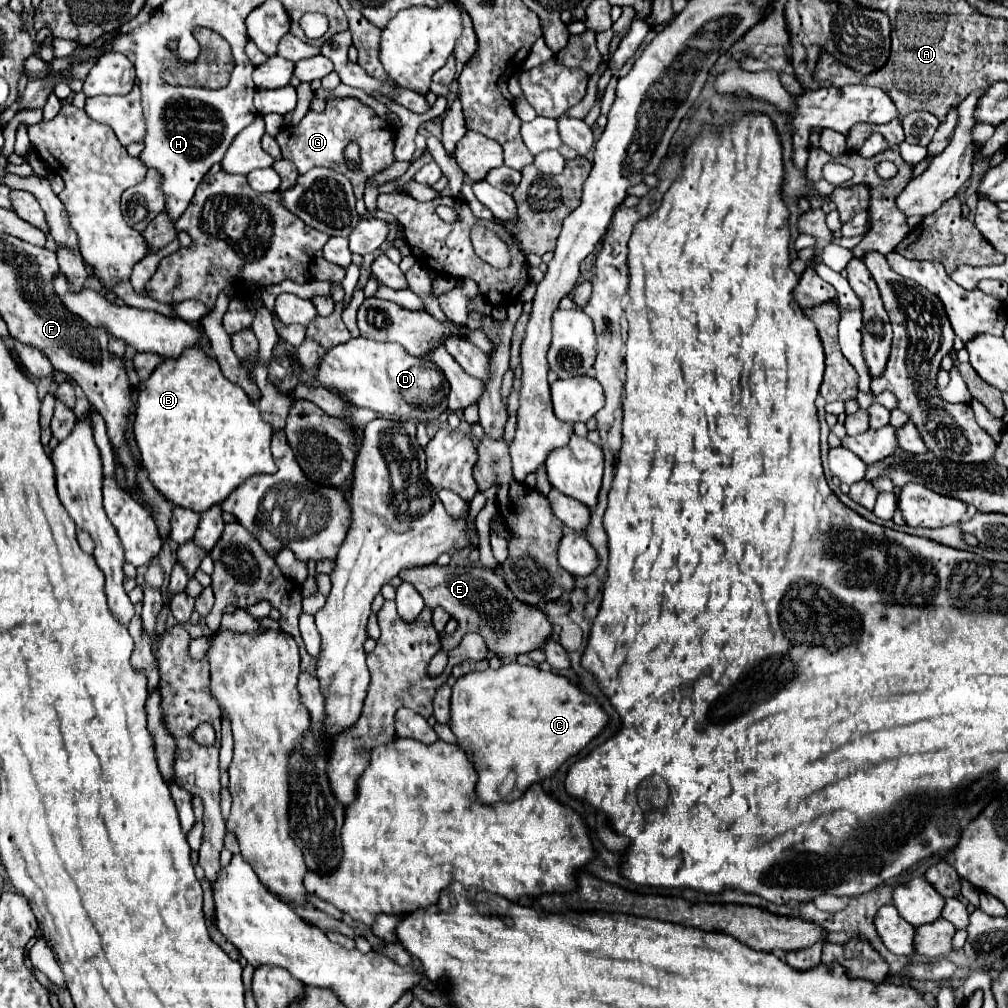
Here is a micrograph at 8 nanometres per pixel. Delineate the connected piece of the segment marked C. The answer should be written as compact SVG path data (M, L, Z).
M518 663L502 665L496 671L486 669L460 677L452 689L450 711L450 729L458 737L458 745L466 751L468 759L476 767L476 791L484 803L514 801L522 797L532 783L552 777L566 759L578 755L610 723L610 717L600 703L592 695L580 691L566 677Z

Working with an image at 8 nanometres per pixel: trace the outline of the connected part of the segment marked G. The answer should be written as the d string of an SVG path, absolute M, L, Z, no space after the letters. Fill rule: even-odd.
M332 97L332 99L328 99L324 113L308 111L306 117L298 125L286 127L276 135L276 141L282 149L282 157L292 161L298 167L300 175L310 171L316 165L344 171L344 175L352 181L356 199L362 199L366 179L372 173L386 169L394 161L394 155L392 155L394 139L396 137L394 137L394 131L390 129L390 125L384 119L380 119L370 107L362 105L354 97L344 97L344 99ZM350 143L356 143L360 147L360 167L356 171L348 169L346 159L344 159L344 149Z

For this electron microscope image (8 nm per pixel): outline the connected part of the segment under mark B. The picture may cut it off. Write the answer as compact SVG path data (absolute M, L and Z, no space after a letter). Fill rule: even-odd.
M190 347L176 359L166 359L142 383L134 435L142 453L142 463L154 487L174 505L202 513L212 505L220 505L238 485L256 473L274 473L276 465L270 453L272 427L262 419L258 405L250 403L242 387L230 383L212 353Z

